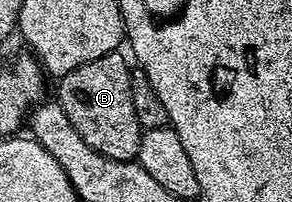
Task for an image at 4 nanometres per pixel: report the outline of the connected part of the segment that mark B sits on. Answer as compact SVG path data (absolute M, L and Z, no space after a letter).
M116 50L110 55L95 57L95 61L87 61L87 65L79 65L79 69L60 76L55 99L63 113L67 113L67 121L75 125L91 149L115 161L133 161L139 153L143 128L131 102L131 63L121 54Z

